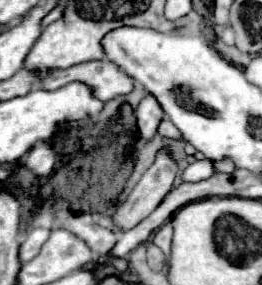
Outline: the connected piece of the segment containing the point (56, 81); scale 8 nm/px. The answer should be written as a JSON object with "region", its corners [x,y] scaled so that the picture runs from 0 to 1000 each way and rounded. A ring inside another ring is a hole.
{"region":[[[355,211],[355,218],[286,225],[248,246],[210,246],[164,281],[156,309],[210,316],[286,281],[324,288],[363,323],[363,337],[401,358],[447,337],[485,337],[515,309],[508,274],[485,267],[447,225],[416,211]]]}

